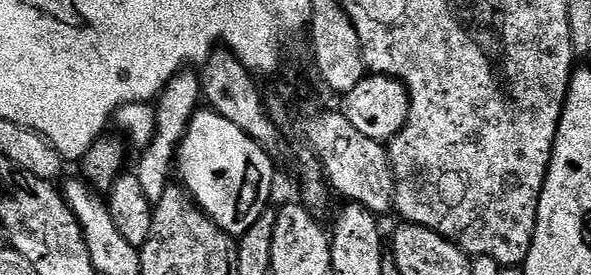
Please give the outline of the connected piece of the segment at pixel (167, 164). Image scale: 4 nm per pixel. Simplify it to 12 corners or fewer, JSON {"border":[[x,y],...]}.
{"border":[[174,75],[154,104],[155,136],[133,171],[152,205],[172,186],[203,84]]}

